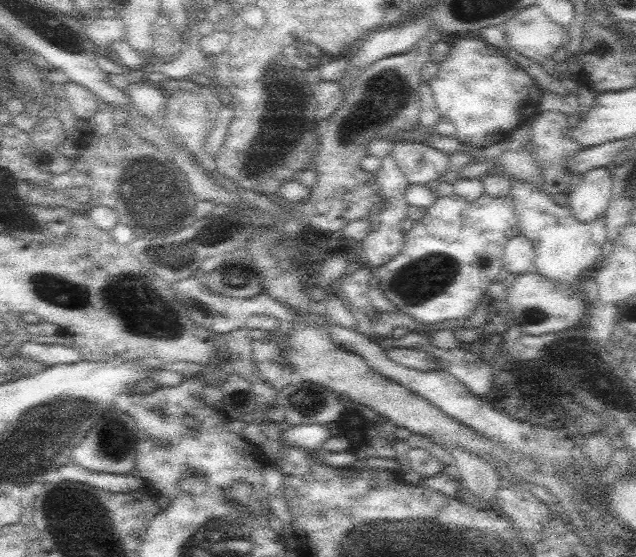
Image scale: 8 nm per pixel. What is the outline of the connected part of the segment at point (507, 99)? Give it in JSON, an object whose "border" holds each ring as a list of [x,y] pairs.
{"border":[[[456,35],[450,39],[450,45],[452,45],[452,51],[450,51],[448,59],[440,63],[438,73],[434,73],[428,79],[428,83],[432,87],[440,115],[448,117],[454,123],[458,141],[468,143],[472,147],[496,145],[496,143],[506,141],[508,135],[512,135],[520,125],[528,123],[530,119],[534,119],[538,115],[542,91],[528,77],[526,71],[516,67],[514,61],[508,61],[506,55],[496,53],[496,47],[486,45],[480,35],[464,35],[464,37]]]}

